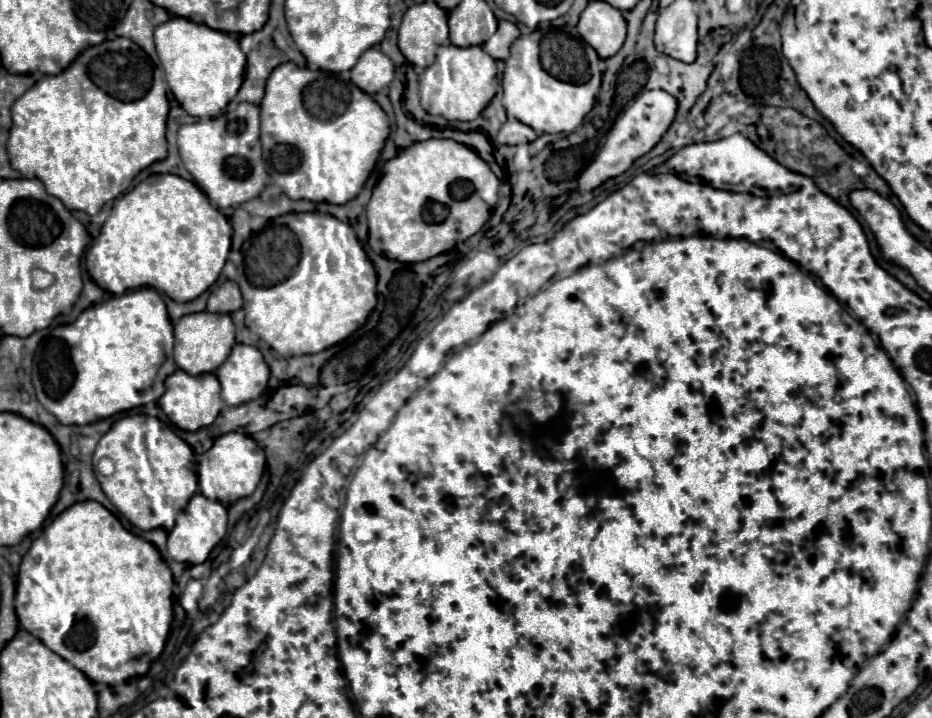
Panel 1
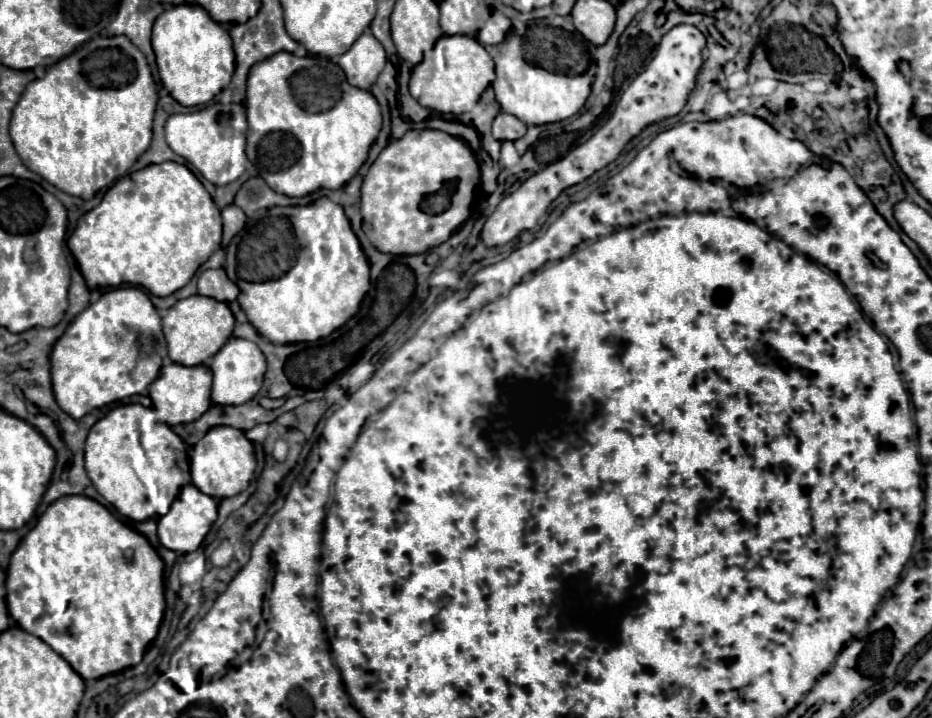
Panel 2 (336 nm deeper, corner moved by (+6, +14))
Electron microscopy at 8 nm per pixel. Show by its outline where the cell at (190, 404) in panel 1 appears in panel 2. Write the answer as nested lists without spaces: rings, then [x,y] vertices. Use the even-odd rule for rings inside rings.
[[[168,364],[160,370],[160,376],[156,382],[150,384],[149,397],[152,398],[154,410],[158,412],[158,418],[168,424],[184,424],[198,420],[210,406],[210,388],[212,388],[212,372],[208,366],[180,366],[180,364]]]

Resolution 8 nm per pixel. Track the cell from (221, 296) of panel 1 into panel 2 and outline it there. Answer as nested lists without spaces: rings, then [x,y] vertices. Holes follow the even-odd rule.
[[[222,268],[218,270],[204,270],[198,276],[198,294],[216,298],[220,302],[234,302],[240,294],[238,286],[226,276]]]

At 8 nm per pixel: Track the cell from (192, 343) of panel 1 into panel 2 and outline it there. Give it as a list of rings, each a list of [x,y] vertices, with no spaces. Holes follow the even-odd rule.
[[[200,294],[178,300],[162,318],[162,328],[164,328],[170,360],[176,364],[182,364],[182,366],[204,364],[232,336],[234,324],[236,324],[236,320],[234,320],[228,304],[224,304],[224,302],[218,302],[214,298],[206,298]]]

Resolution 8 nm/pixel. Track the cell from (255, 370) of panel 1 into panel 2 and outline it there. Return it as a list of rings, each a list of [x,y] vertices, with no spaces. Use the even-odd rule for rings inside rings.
[[[230,338],[220,352],[212,358],[210,370],[214,374],[214,384],[212,384],[212,402],[220,406],[240,406],[252,400],[258,390],[262,388],[264,372],[266,372],[266,358],[260,352],[260,348],[242,338]]]

